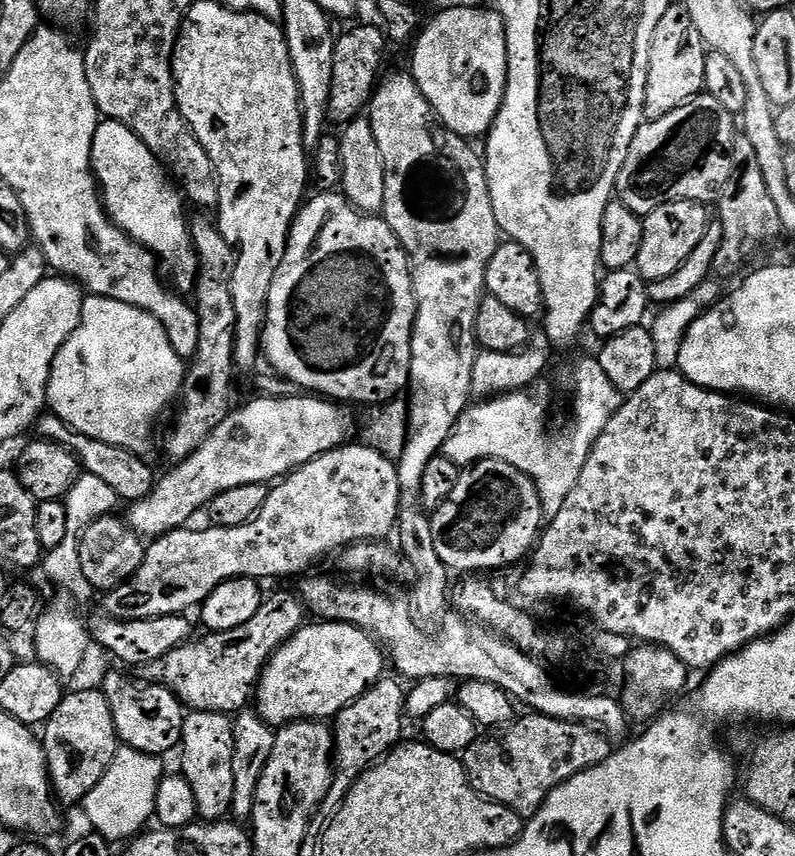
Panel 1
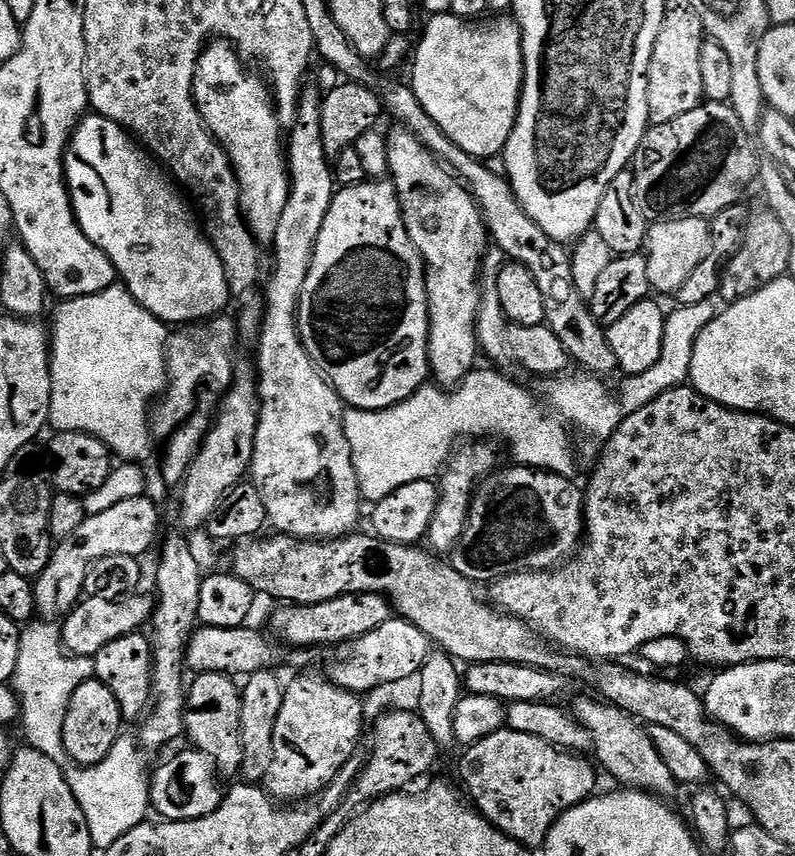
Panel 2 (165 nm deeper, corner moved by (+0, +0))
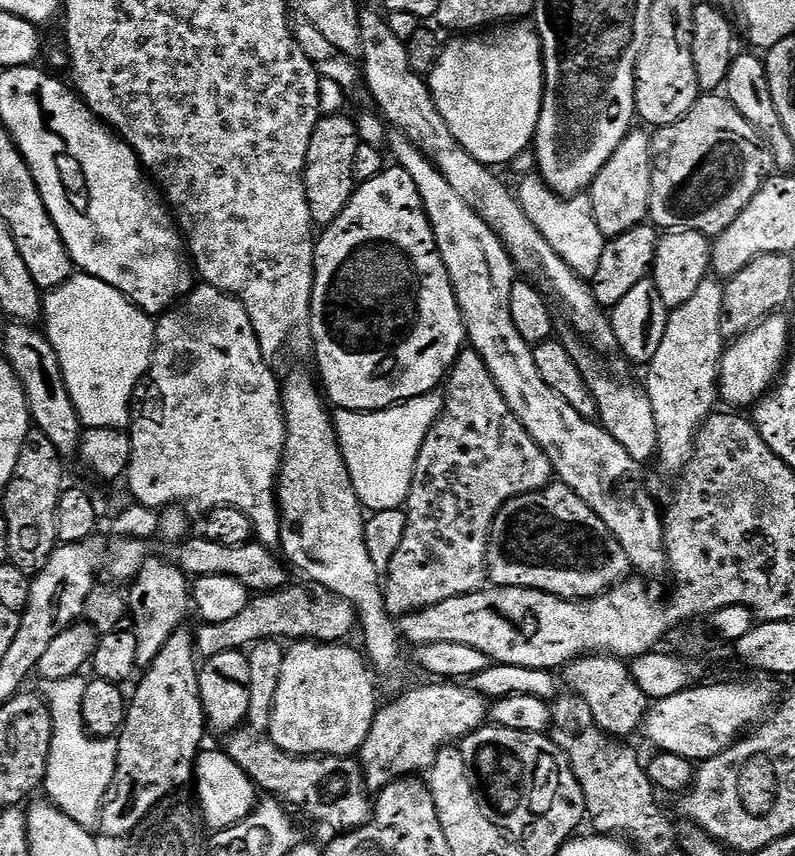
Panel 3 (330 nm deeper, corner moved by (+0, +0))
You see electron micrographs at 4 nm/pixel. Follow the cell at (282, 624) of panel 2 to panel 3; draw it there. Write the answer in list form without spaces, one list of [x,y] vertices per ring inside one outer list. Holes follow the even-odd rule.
[[[471,346],[465,347],[456,363],[453,364],[446,384],[449,384],[452,389],[446,392],[444,396],[444,410],[440,419],[434,422],[434,426],[429,430],[428,436],[422,442],[422,450],[418,454],[418,462],[414,466],[414,474],[412,475],[412,488],[408,491],[406,501],[406,511],[408,513],[406,534],[402,538],[402,546],[398,546],[398,550],[390,562],[386,573],[386,583],[383,585],[384,602],[387,611],[396,618],[403,618],[409,612],[421,612],[426,606],[446,602],[446,598],[458,598],[462,594],[481,591],[488,580],[488,539],[498,510],[510,498],[521,496],[527,492],[542,490],[547,484],[553,483],[554,480],[552,464],[548,460],[547,454],[540,449],[538,442],[534,442],[534,438],[530,438],[526,426],[522,426],[522,422],[518,422],[514,410],[510,410],[510,406],[506,406],[506,398],[502,398],[502,390],[498,390],[498,386],[490,374],[486,362]]]

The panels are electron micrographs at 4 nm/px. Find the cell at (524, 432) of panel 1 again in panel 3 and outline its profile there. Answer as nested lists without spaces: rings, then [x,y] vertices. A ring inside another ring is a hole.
[[[435,391],[377,412],[351,412],[341,408],[335,413],[334,423],[340,452],[344,455],[361,505],[369,513],[405,507],[422,442],[434,422],[440,419],[443,410],[444,396]]]

